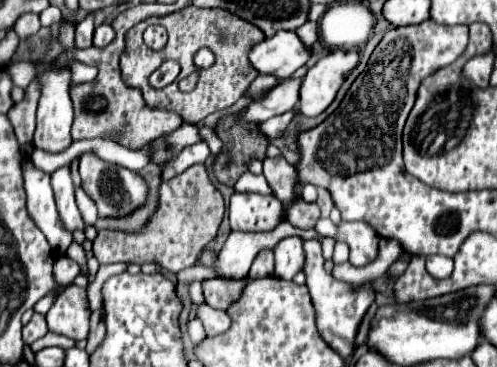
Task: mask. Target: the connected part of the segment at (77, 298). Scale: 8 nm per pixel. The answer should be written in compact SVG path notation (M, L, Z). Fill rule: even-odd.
M70 285L64 293L60 293L60 297L46 313L48 329L52 333L72 337L74 341L86 339L88 317L90 317L88 295L86 295L86 289L78 285Z

